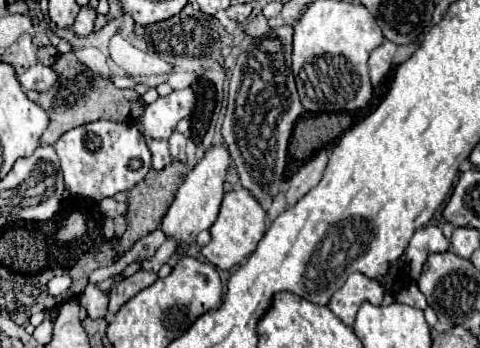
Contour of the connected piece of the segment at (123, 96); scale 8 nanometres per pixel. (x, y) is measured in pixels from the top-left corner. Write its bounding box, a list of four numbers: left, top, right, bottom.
[26,52,142,144]

